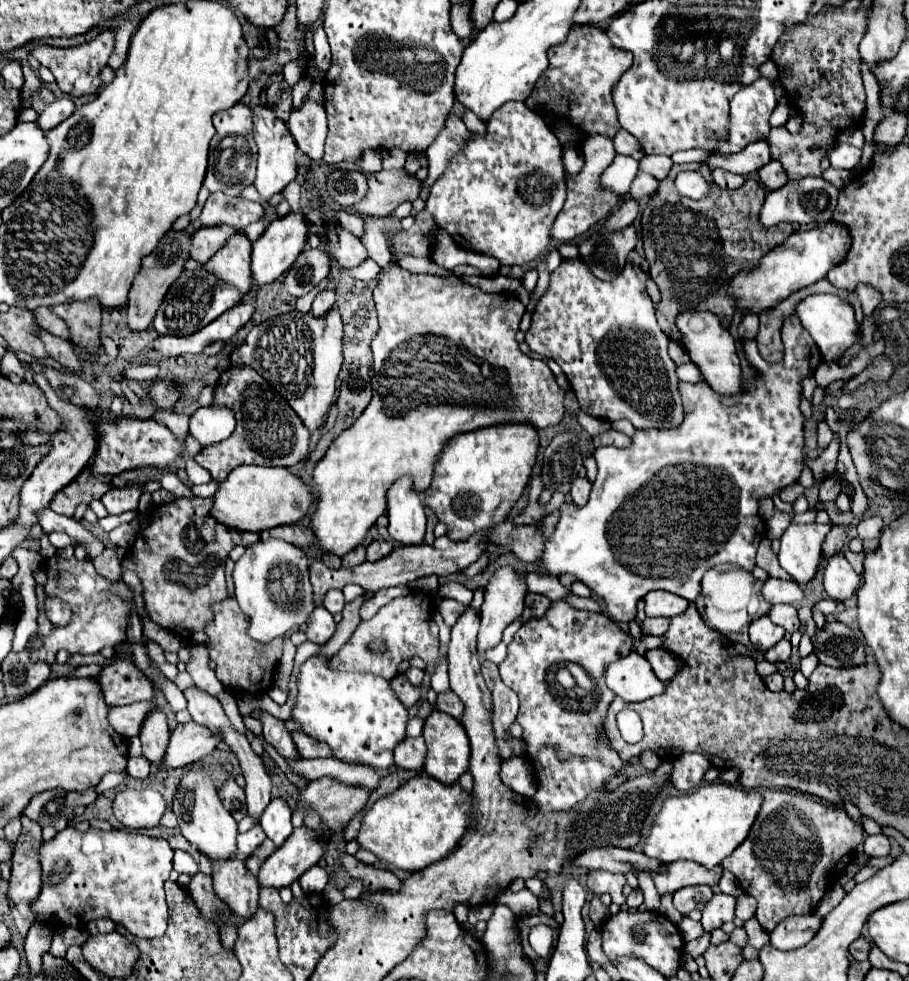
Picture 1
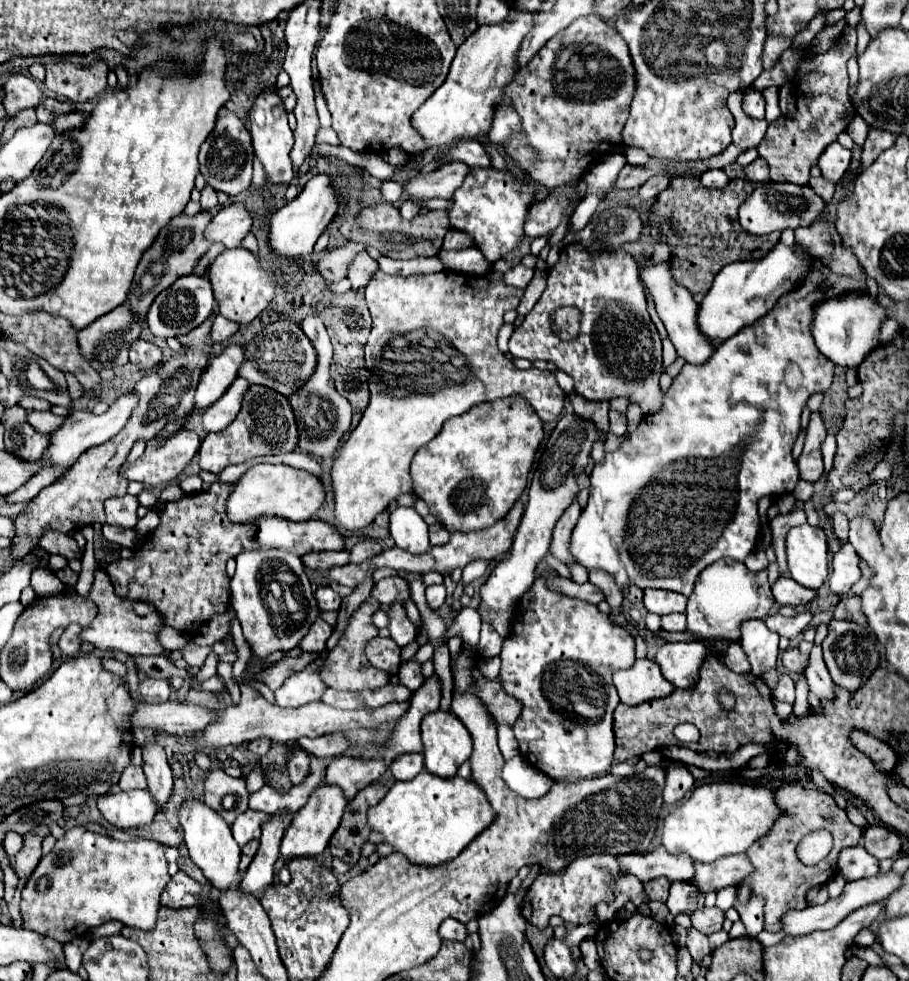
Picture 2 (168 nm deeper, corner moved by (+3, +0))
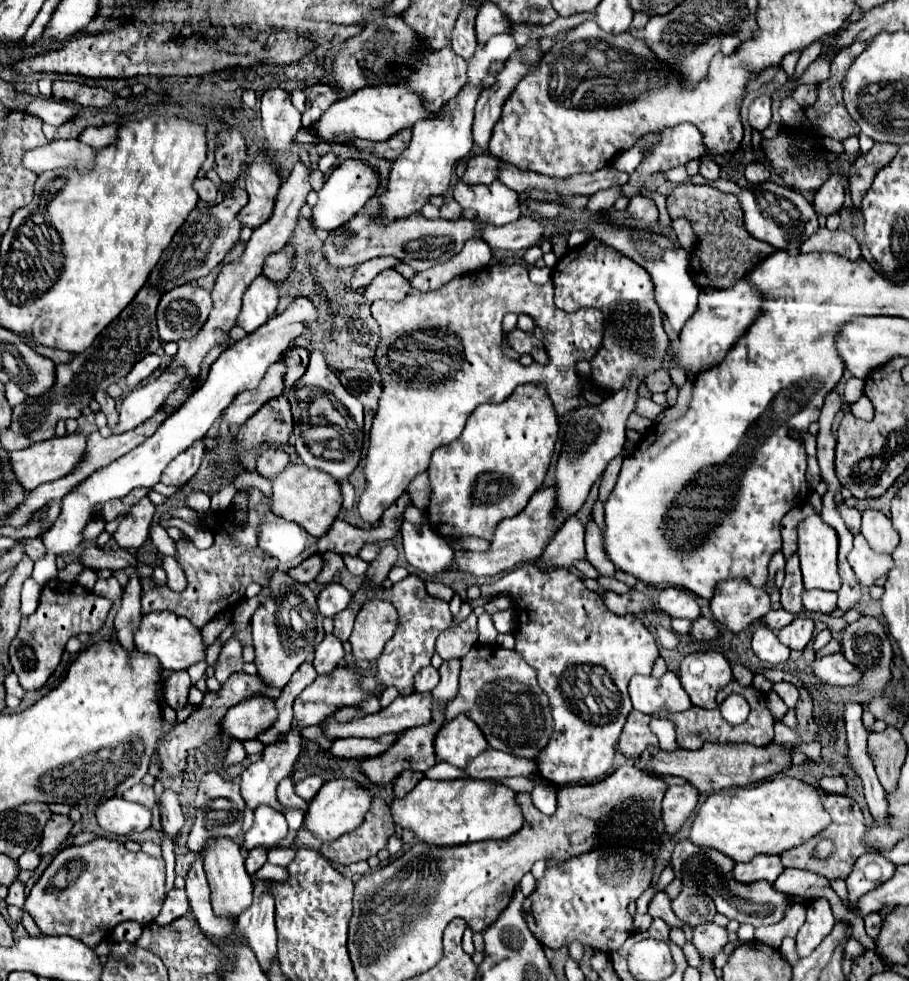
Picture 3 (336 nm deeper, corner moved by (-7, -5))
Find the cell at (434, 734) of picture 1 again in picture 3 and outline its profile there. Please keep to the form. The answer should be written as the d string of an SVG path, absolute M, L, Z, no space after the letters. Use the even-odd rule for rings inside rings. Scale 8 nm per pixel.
M456 716L446 722L434 740L434 750L438 760L444 760L456 768L466 768L472 758L486 750L486 740L480 728L472 724L466 716Z

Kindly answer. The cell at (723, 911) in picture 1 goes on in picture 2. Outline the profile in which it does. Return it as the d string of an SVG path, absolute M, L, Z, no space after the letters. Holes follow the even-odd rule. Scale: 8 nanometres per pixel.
M704 907L702 911L694 911L690 915L692 919L692 927L698 929L700 933L704 935L712 935L716 931L722 929L722 923L724 923L724 911L720 911L718 907Z

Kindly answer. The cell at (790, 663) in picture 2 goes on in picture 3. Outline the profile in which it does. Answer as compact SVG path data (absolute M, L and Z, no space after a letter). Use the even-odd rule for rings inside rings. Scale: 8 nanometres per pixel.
M842 654L816 658L810 664L810 672L818 680L832 686L854 686L860 680L860 672L856 672L856 668L852 668L852 664L848 664Z

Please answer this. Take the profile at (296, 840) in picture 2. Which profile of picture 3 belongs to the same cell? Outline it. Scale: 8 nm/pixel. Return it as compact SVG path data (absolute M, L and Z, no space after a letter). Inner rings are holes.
M346 778L330 780L318 790L316 798L308 804L308 812L304 816L304 828L322 842L334 842L342 834L362 824L364 814L370 808L370 802L372 802L372 794L362 786L358 786L354 780L346 780Z

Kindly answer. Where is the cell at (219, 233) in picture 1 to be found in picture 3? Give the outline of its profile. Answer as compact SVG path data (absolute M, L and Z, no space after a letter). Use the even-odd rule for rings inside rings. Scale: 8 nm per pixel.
M258 154L256 160L248 166L244 176L248 204L238 212L238 222L248 228L258 228L272 214L276 192L280 188L280 178L276 166L264 154Z

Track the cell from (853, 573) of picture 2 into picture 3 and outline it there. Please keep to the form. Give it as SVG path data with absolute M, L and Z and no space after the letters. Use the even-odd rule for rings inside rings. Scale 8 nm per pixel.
M862 534L854 536L854 548L848 554L848 562L856 574L858 584L862 586L872 586L892 568L892 556L878 556L872 552Z

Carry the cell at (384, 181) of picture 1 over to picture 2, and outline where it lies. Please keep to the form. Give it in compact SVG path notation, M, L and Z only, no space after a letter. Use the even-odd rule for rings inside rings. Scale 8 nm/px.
M452 161L448 165L442 165L440 169L432 173L418 173L404 185L404 193L412 201L428 201L432 197L450 199L452 193L462 185L464 175L468 175L470 167L462 161Z

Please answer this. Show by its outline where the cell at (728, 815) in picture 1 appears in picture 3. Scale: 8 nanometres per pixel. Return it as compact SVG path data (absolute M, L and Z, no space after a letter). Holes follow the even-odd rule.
M776 776L772 780L764 780L758 784L736 786L710 794L696 812L688 840L698 848L718 850L736 862L748 862L756 854L782 854L788 848L800 846L808 838L820 834L828 824L830 824L828 814L824 812L818 790L814 786L790 776Z

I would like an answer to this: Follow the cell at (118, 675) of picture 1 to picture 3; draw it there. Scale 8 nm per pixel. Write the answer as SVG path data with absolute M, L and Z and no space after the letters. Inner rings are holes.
M186 670L174 672L164 682L164 700L174 710L180 710L188 702L188 690L190 690L190 676Z

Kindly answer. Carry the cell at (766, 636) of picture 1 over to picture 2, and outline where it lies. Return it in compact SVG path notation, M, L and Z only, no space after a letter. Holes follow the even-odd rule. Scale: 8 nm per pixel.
M750 619L750 623L742 623L740 645L752 665L754 675L762 675L764 671L776 667L778 635L770 631L764 621Z

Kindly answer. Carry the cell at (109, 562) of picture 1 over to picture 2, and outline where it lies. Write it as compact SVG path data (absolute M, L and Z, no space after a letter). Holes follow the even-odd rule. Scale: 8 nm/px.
M166 625L161 627L158 638L162 643L162 646L169 651L181 649L186 641L188 641L188 637L186 638L186 635L183 632Z

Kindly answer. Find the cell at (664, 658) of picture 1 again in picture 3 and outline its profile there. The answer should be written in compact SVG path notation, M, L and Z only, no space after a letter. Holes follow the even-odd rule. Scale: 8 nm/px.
M694 652L682 660L678 678L694 706L714 708L716 692L732 680L732 670L720 652Z

